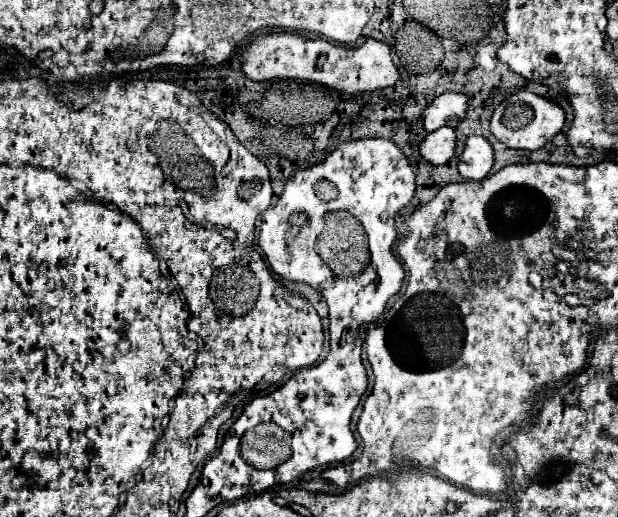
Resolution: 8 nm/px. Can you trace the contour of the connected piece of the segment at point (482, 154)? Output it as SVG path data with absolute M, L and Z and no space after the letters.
M470 135L466 141L466 149L458 163L460 175L470 181L480 181L488 175L492 165L494 165L492 145L480 135Z

